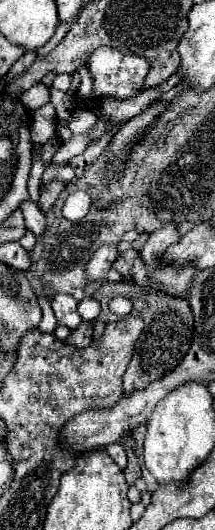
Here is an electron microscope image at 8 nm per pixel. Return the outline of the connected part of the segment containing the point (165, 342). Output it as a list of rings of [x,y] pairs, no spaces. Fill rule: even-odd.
[[[105,283],[93,293],[93,299],[101,303],[101,313],[97,319],[91,321],[91,325],[95,325],[95,323],[107,325],[109,321],[115,321],[119,317],[119,315],[111,313],[111,309],[109,309],[109,301],[113,297],[129,297],[133,303],[131,315],[135,313],[145,321],[145,331],[137,343],[137,353],[133,355],[133,359],[123,375],[123,391],[125,391],[125,395],[129,395],[135,389],[145,389],[151,381],[161,379],[163,375],[171,373],[179,365],[179,361],[187,355],[187,351],[191,347],[193,315],[191,315],[187,299],[175,299],[169,295],[145,295],[139,287],[133,287],[133,285]]]

